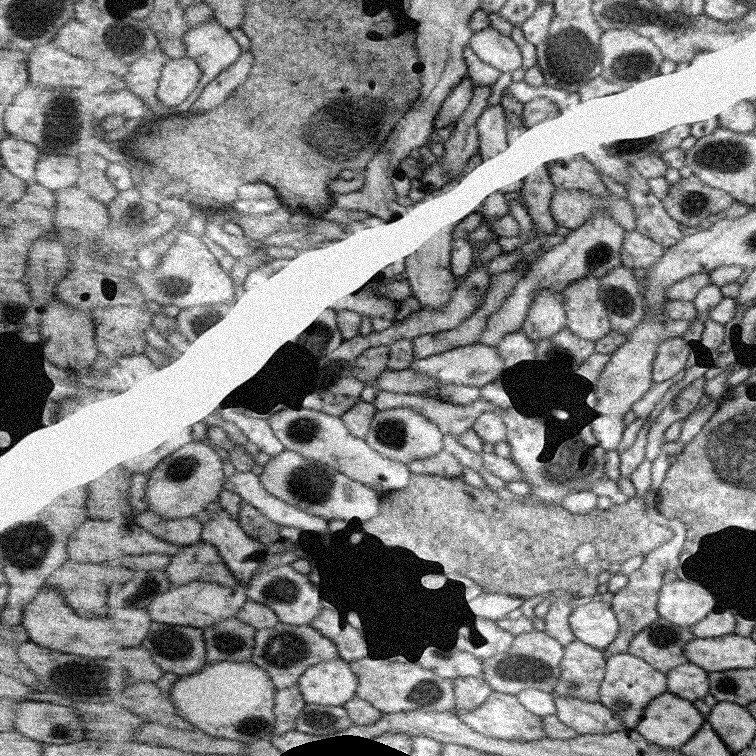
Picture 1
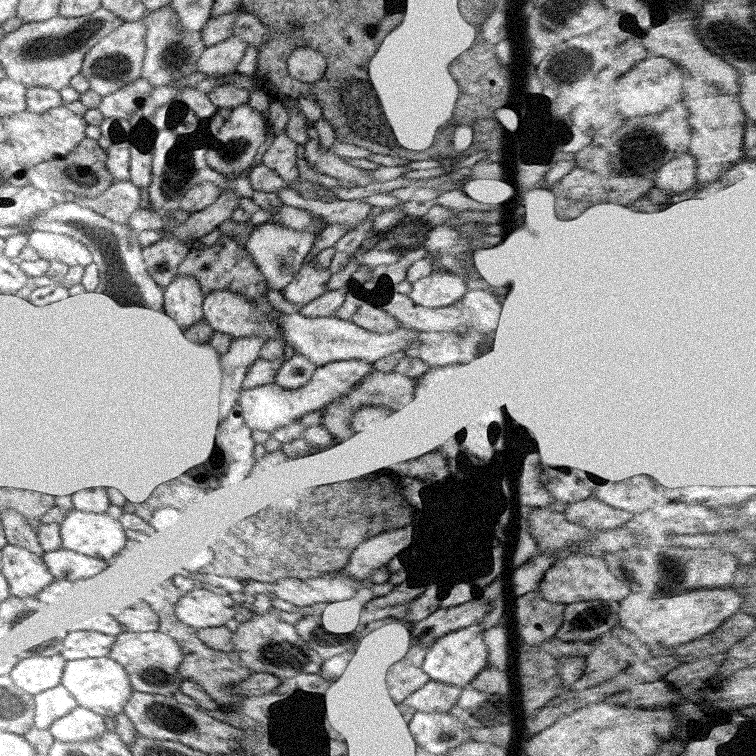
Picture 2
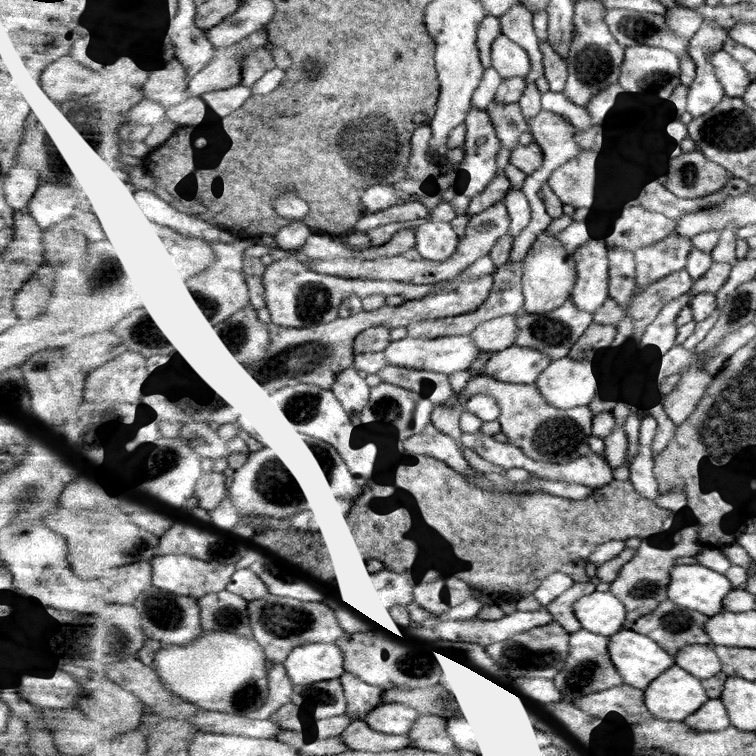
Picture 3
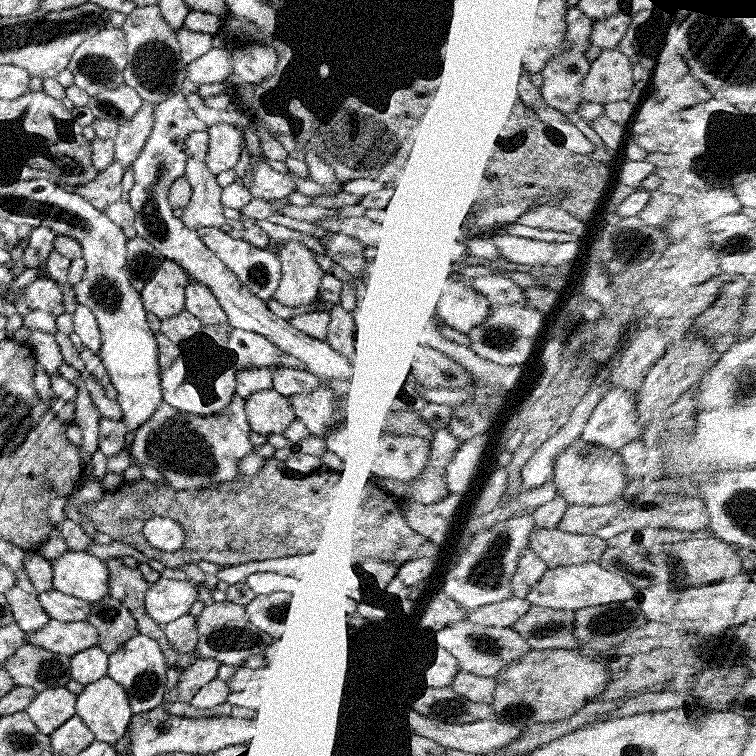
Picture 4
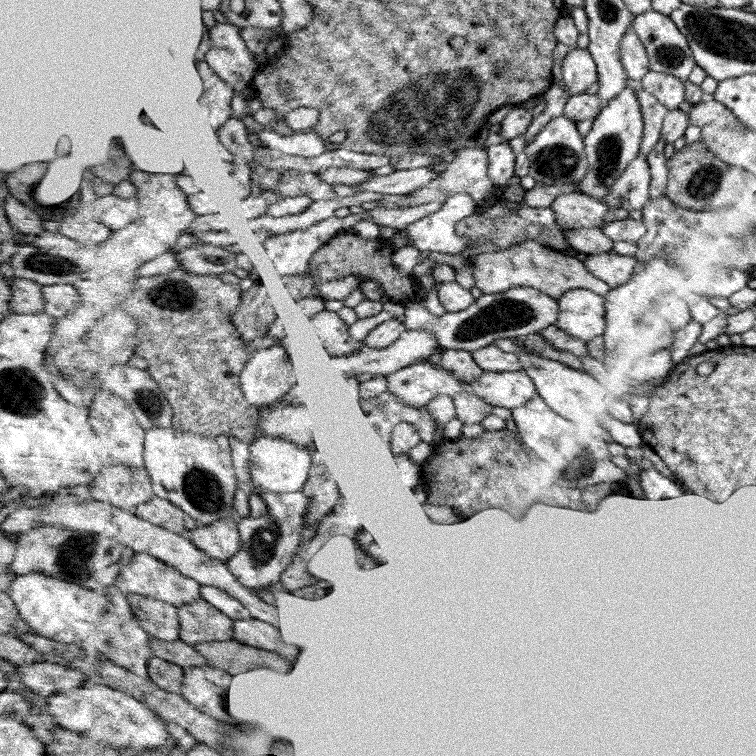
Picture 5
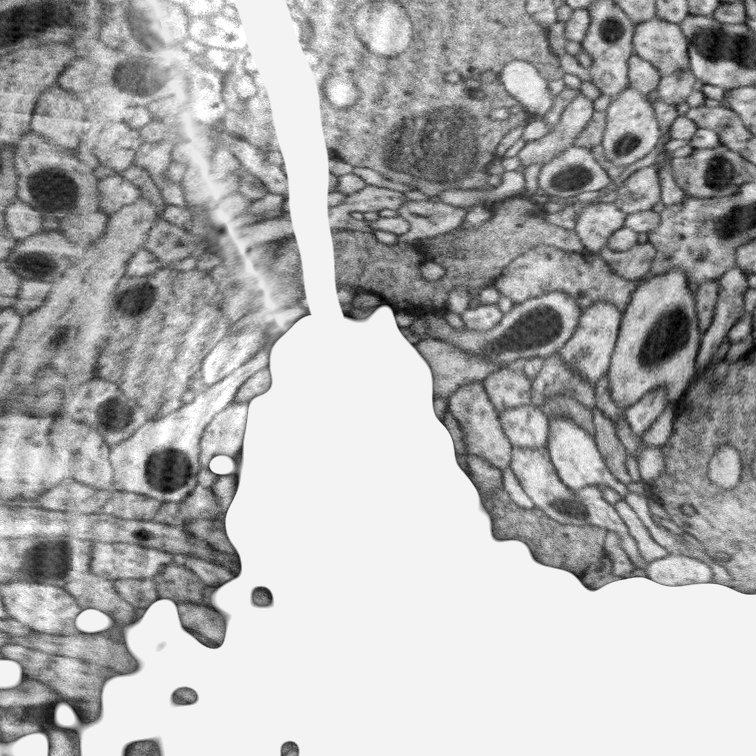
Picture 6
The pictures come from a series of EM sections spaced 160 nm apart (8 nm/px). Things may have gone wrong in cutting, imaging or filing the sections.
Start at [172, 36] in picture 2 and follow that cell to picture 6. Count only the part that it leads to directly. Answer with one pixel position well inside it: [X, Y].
[642, 76]

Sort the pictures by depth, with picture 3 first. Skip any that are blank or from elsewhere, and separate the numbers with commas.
3, 1, 4, 2, 5, 6

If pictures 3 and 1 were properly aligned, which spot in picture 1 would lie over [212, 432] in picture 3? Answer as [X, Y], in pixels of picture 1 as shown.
[241, 434]

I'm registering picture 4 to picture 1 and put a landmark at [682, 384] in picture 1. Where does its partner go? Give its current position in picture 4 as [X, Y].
[72, 346]

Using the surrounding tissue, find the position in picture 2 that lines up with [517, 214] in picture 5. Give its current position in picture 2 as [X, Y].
[249, 211]

